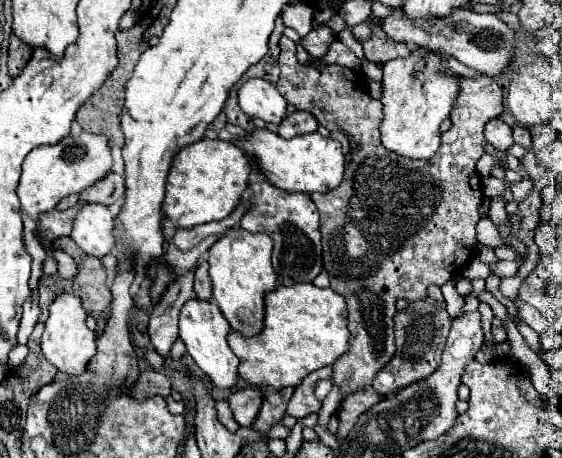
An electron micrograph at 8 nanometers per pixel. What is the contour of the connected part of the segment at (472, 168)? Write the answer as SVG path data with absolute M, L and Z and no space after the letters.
M282 36L280 38L280 80L276 82L278 92L292 104L296 110L312 112L320 126L328 130L340 130L350 140L350 154L346 162L346 180L340 182L340 186L320 194L310 194L312 202L320 210L320 232L322 232L322 262L324 268L330 274L330 288L344 296L348 306L348 352L342 354L334 362L334 384L344 388L344 394L348 390L356 390L358 386L372 384L374 374L390 362L394 354L394 322L392 316L396 314L396 300L408 298L408 300L424 300L428 298L428 286L444 286L454 274L456 274L456 260L466 258L466 266L472 260L472 254L476 250L476 224L480 222L480 202L484 198L482 194L482 182L480 174L476 170L478 160L486 152L486 138L484 138L484 126L488 120L498 118L502 114L502 90L500 86L490 78L480 74L476 80L462 78L460 98L454 106L454 112L450 116L452 128L442 134L442 146L436 152L432 160L410 160L402 158L396 152L392 154L386 150L380 142L380 124L384 120L382 104L374 100L366 86L362 76L352 78L350 68L342 66L320 66L312 68L306 64L300 64L296 58L296 44Z

